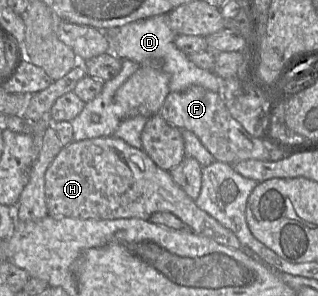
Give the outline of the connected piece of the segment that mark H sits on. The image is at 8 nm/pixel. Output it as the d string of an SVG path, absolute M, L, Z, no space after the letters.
M114 136L73 141L63 146L46 170L45 197L49 215L74 219L149 220L156 212L170 212L194 233L241 250L255 261L268 266L253 251L242 246L232 231L201 210L175 183L169 171L159 168L142 149L132 147Z

